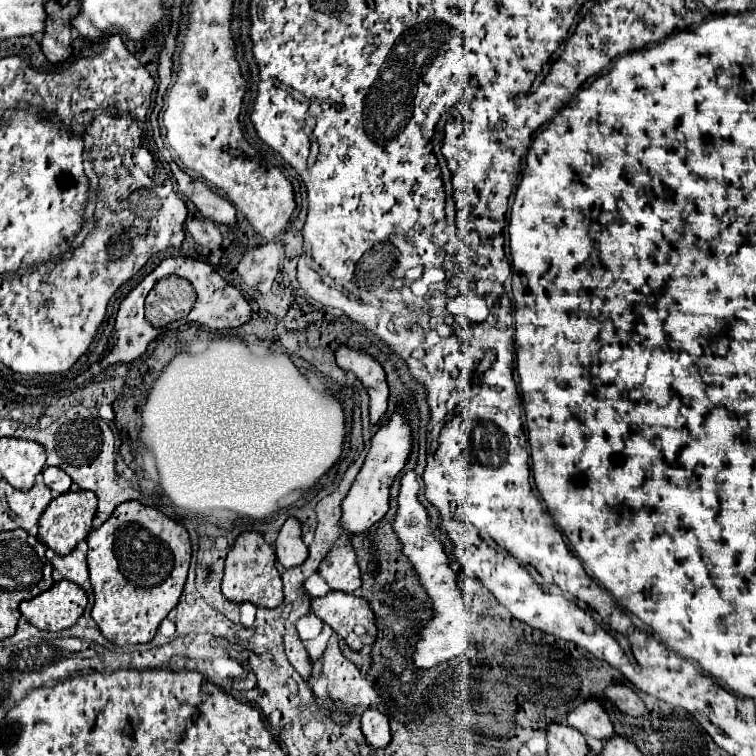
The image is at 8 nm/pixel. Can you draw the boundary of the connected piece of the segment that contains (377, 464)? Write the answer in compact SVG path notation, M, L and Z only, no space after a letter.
M398 409L392 419L382 425L376 435L372 437L372 447L366 455L366 461L356 475L348 495L342 501L342 517L340 517L340 529L344 529L348 535L360 535L366 529L370 529L374 523L378 523L388 513L388 493L394 477L404 467L406 457L410 453L412 439L410 439L410 427Z

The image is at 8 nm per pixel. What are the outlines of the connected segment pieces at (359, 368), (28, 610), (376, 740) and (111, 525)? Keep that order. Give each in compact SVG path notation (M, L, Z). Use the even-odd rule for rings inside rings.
M340 347L336 351L336 363L346 373L354 373L364 385L364 389L370 395L370 423L378 425L388 405L388 385L380 363L374 361L370 355L348 347Z
M68 581L54 583L40 597L20 605L20 613L30 625L42 631L62 631L72 627L82 615L88 597L80 587Z
M366 709L360 715L360 727L370 749L382 749L390 743L390 727L384 713L376 709Z
M124 501L114 509L112 517L100 529L92 531L86 537L86 541L90 583L94 589L92 619L96 621L98 629L114 645L148 643L156 635L160 621L166 619L170 609L174 609L180 599L190 563L188 531L154 507L146 507L140 501Z

